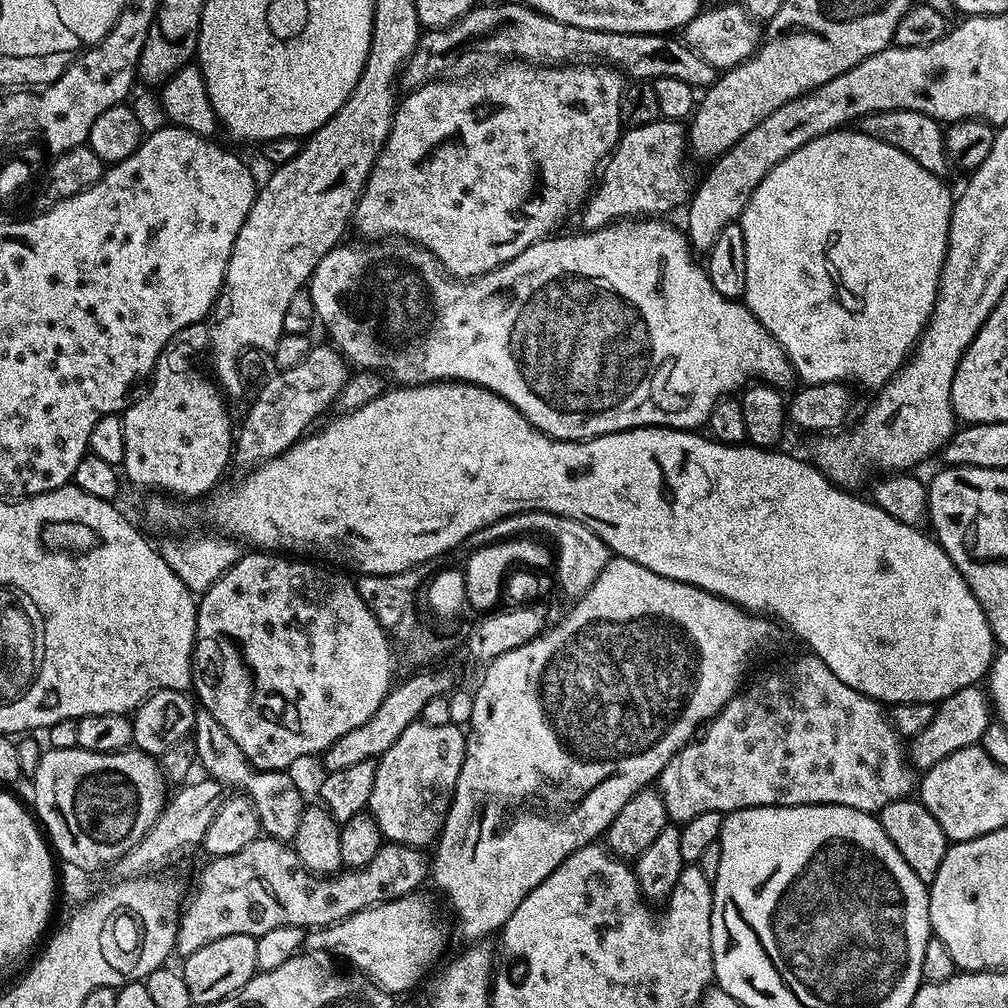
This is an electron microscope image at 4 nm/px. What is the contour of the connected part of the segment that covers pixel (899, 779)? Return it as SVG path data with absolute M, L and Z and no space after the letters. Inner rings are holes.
M803 655L777 672L758 677L753 684L745 683L703 731L666 762L658 777L658 790L673 825L683 826L707 812L727 814L739 808L793 804L837 804L879 814L882 806L913 795L918 776L885 705L846 686L817 656Z

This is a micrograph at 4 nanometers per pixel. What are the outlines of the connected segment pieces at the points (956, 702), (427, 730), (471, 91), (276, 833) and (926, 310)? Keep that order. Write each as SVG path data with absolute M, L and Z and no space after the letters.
M983 687L963 688L950 694L950 698L939 701L934 718L928 727L911 739L908 750L913 765L917 769L926 770L940 762L942 758L948 757L954 750L979 743L986 726L993 723L993 720L994 712L990 707L990 697Z
M417 722L406 726L406 730L402 730L394 746L390 746L390 750L386 750L386 754L376 760L374 790L370 790L367 811L371 812L374 822L378 822L378 830L384 836L385 841L423 849L424 844L431 845L439 837L452 805L452 795L456 792L465 747L466 732L461 725L430 726Z
M504 62L501 68L496 68L492 72L492 76L480 76L477 80L444 80L448 78L437 78L431 84L424 84L421 88L413 88L407 93L408 96L399 101L396 113L392 119L392 129L388 135L388 141L385 142L383 150L378 154L378 158L372 167L370 178L364 187L364 193L361 194L360 200L356 203L354 213L354 228L361 232L365 241L371 242L381 238L403 238L405 240L413 240L414 243L420 244L429 254L436 259L445 272L449 276L457 278L471 278L473 276L484 276L488 272L493 272L494 269L502 267L506 262L510 262L514 258L518 258L518 254L522 254L522 250L526 250L531 244L536 244L538 241L551 237L557 231L556 228L563 222L567 216L575 217L577 213L585 207L586 201L594 187L594 181L598 176L598 169L603 165L604 161L612 154L612 149L622 135L622 125L620 123L620 99L626 87L626 80L623 75L615 67L612 66L597 66L591 64L574 64L571 66L541 66L538 64L529 64L527 62Z
M197 707L195 714L195 735L198 737L198 764L204 767L209 777L232 790L239 790L254 802L254 810L258 810L258 822L261 833L273 840L291 842L294 834L298 834L298 822L306 807L304 796L296 785L296 780L284 770L261 770L248 760L242 750L238 750L238 742L218 726L218 722L205 708Z
M852 130L828 132L794 150L790 158L782 158L782 162L778 162L778 166L774 166L774 170L762 178L750 202L746 202L738 221L742 238L746 238L746 290L742 300L758 318L758 322L762 322L762 326L766 326L766 330L782 346L792 363L793 373L799 379L801 376L805 385L847 382L852 386L861 384L864 388L879 390L911 356L924 327L928 325L928 319L932 317L936 296L940 293L944 259L948 257L954 192L944 185L945 181L941 177L930 174L930 170L922 170L922 166L918 166L910 154L902 154L902 150L886 146L886 142L878 142L878 138L870 138L865 132L848 131Z

